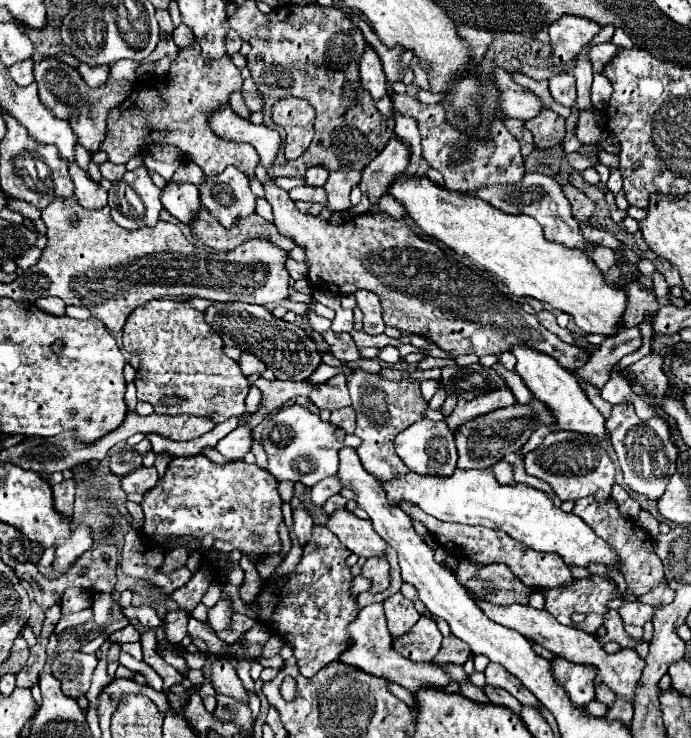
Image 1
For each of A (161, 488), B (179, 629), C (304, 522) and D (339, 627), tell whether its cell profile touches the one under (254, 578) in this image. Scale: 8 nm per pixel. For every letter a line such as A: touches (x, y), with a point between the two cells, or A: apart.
A: touches (249, 557)
B: apart
C: apart
D: touches (242, 583)

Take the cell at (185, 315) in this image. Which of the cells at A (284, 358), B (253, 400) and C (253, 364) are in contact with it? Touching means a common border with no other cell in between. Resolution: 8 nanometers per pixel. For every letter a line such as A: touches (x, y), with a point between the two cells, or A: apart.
A: touches (212, 329)
B: touches (245, 400)
C: touches (241, 370)

